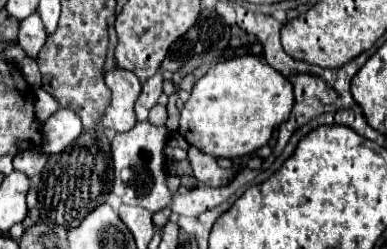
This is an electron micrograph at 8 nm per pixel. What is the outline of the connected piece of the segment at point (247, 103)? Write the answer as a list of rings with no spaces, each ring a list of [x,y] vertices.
[[[234,57],[210,67],[190,91],[188,101],[180,109],[178,133],[210,157],[242,157],[266,145],[274,127],[288,119],[292,109],[292,85],[260,57]]]

